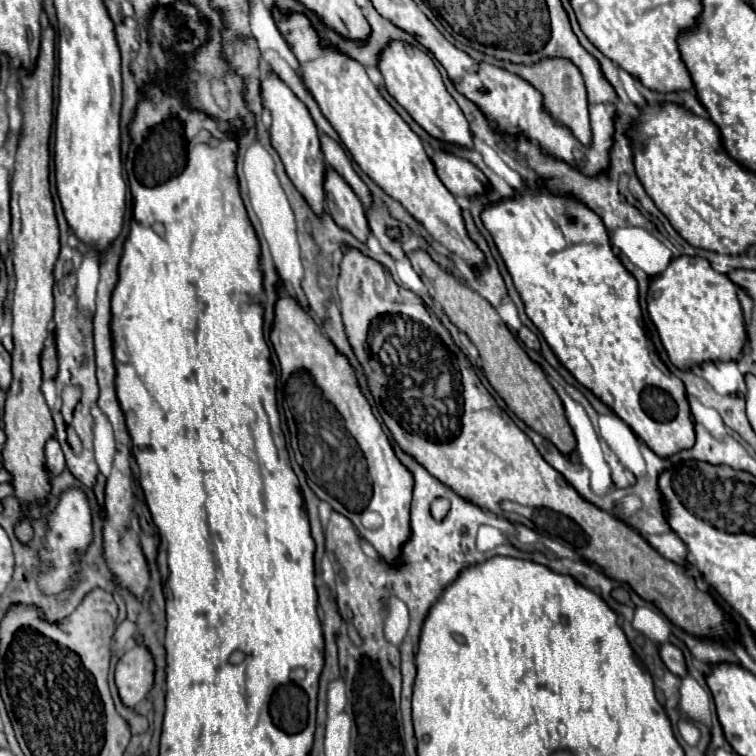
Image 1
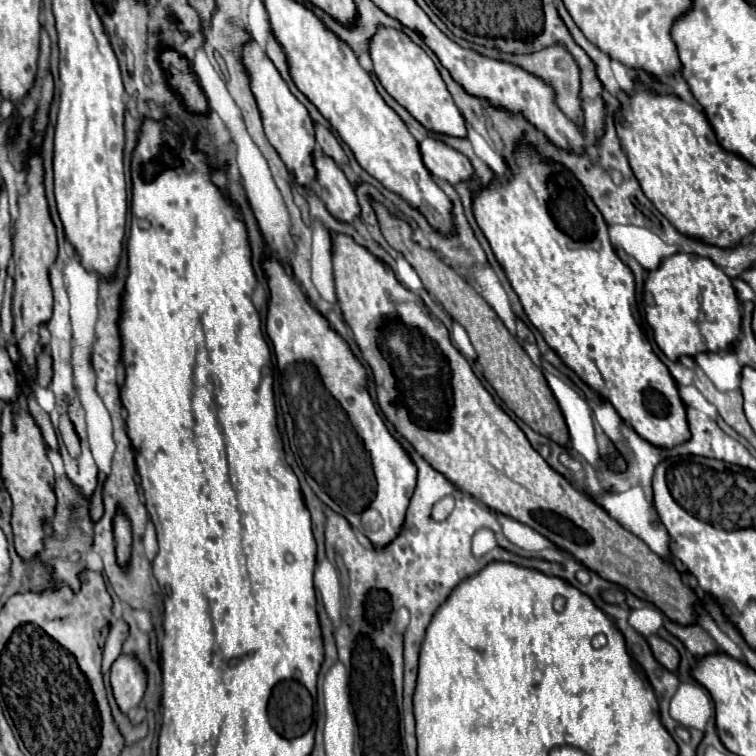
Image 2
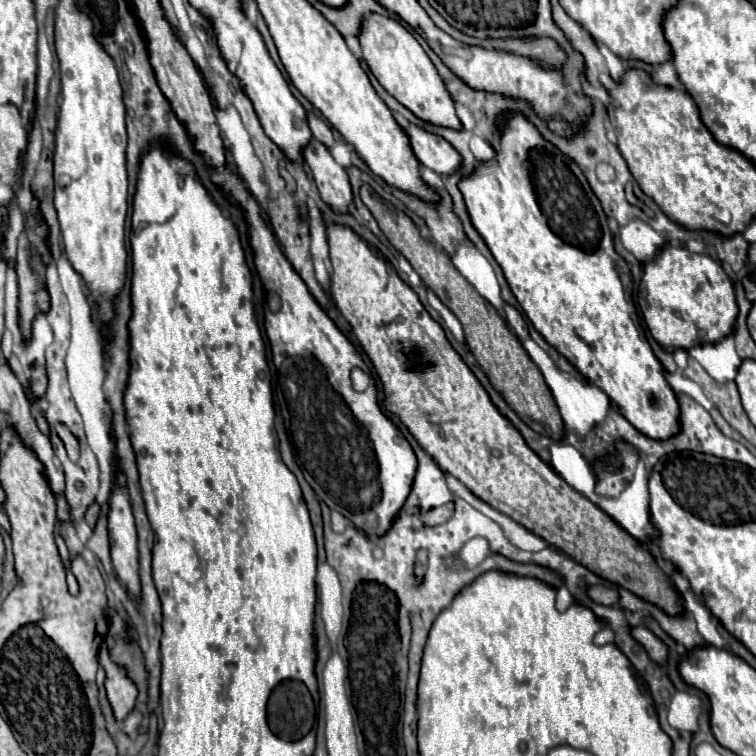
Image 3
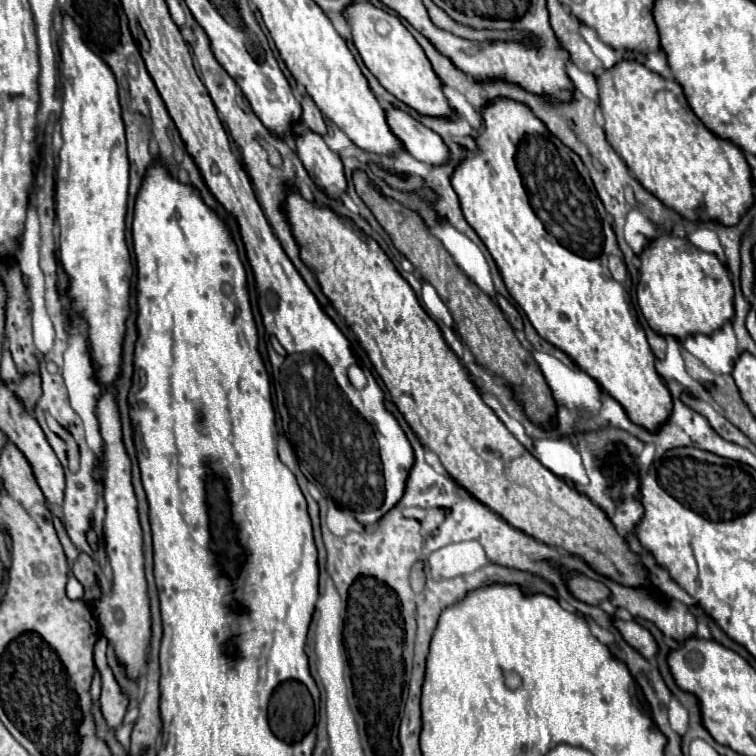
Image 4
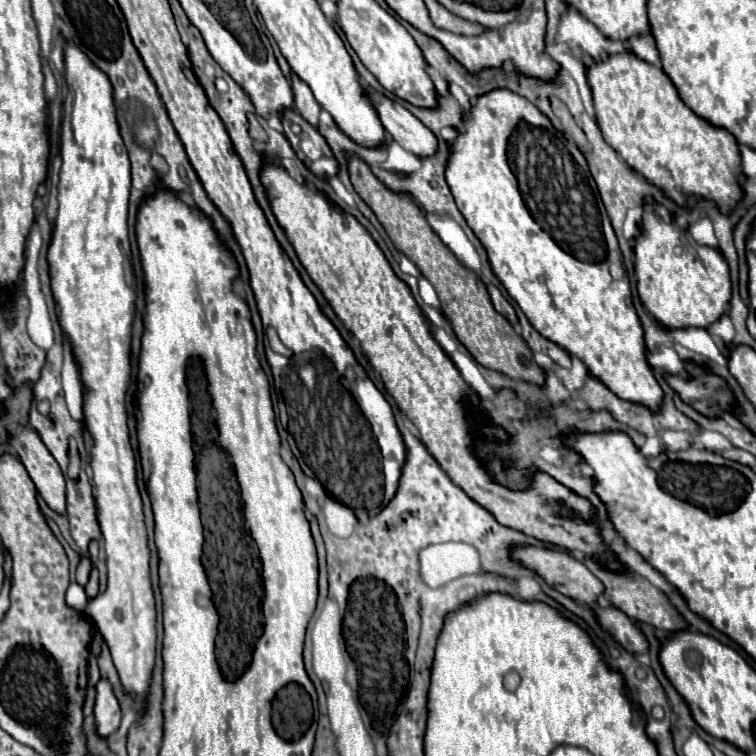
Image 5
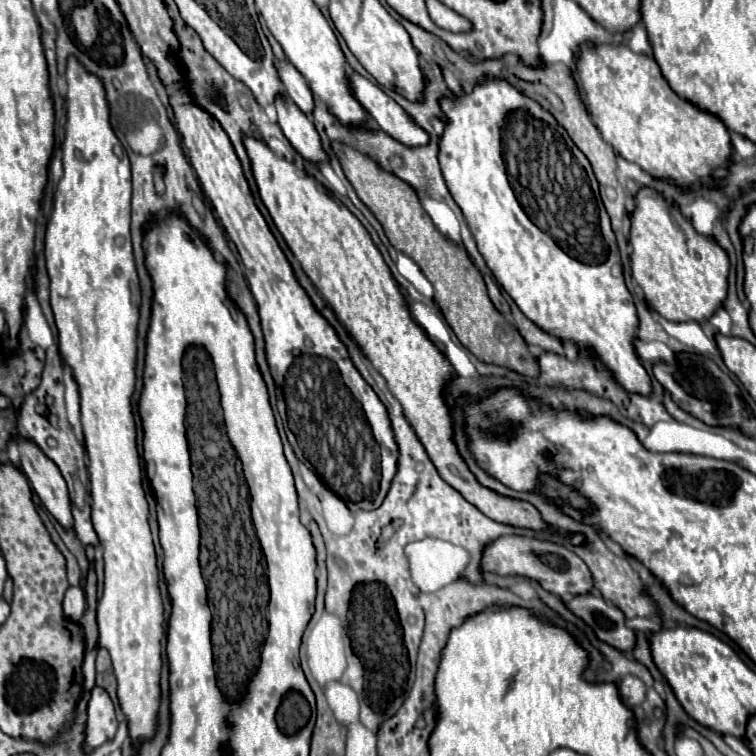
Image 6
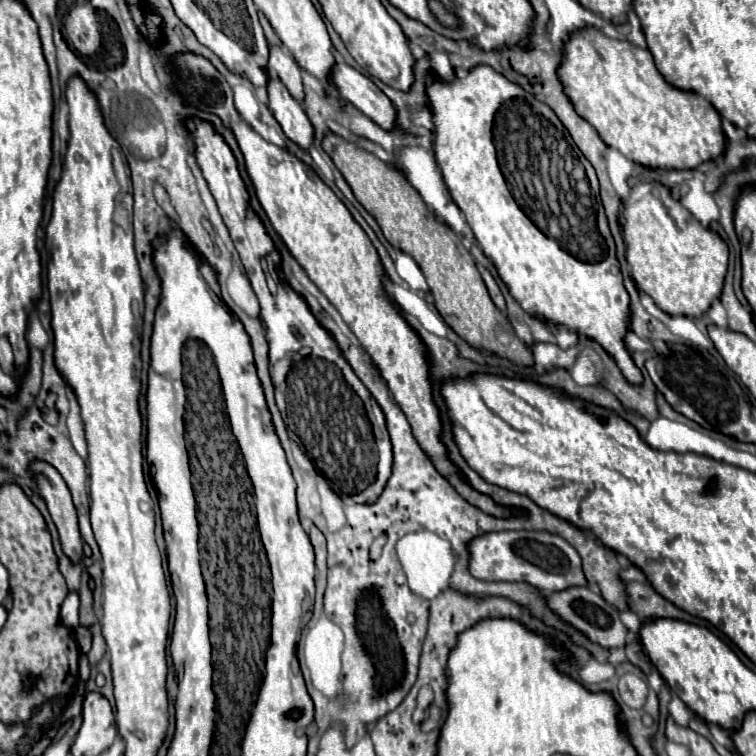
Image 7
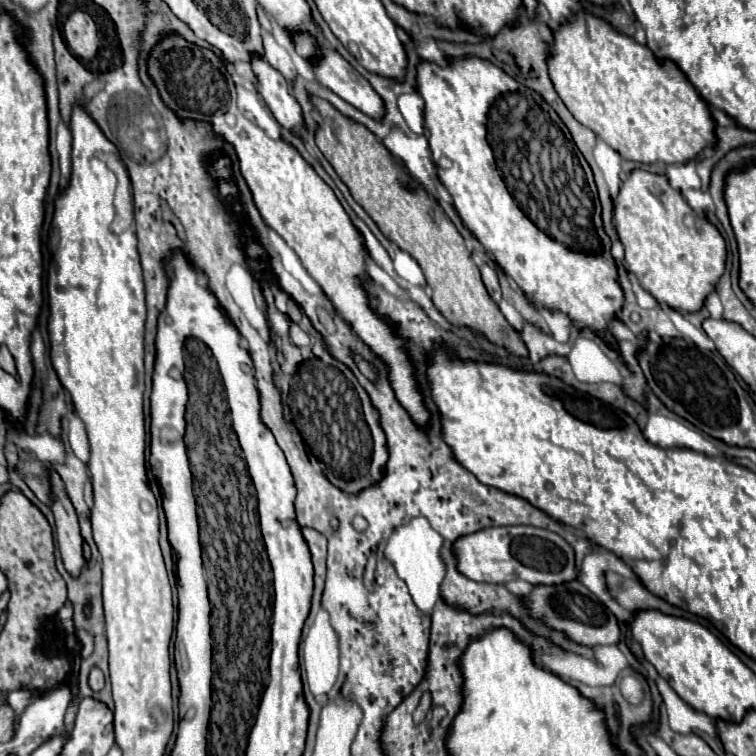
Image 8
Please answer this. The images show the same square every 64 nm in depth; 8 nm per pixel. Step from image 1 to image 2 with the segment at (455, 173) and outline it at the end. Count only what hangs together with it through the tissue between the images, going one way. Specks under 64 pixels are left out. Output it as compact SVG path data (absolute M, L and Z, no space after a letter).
M428 136L418 142L418 148L422 154L424 166L432 174L436 174L438 178L446 180L448 184L456 184L460 180L466 180L474 172L470 160L464 154L460 154L458 150L444 144L442 140Z

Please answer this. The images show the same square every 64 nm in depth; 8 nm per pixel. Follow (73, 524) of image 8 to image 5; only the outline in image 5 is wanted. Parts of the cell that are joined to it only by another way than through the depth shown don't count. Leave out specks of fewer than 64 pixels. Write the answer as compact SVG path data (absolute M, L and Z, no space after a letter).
M24 428L18 436L12 438L12 444L16 448L20 462L28 470L38 494L54 512L64 516L64 508L66 508L64 474L58 462L42 444L40 436L32 428Z

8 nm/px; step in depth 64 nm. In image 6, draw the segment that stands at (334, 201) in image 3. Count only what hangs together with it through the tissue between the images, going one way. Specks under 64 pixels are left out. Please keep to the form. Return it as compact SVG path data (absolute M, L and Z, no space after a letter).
M276 100L276 110L278 110L278 124L284 132L284 136L290 140L290 144L306 158L312 162L318 160L328 160L326 152L322 150L320 136L314 128L314 124L296 108L296 104L288 104L286 100Z

